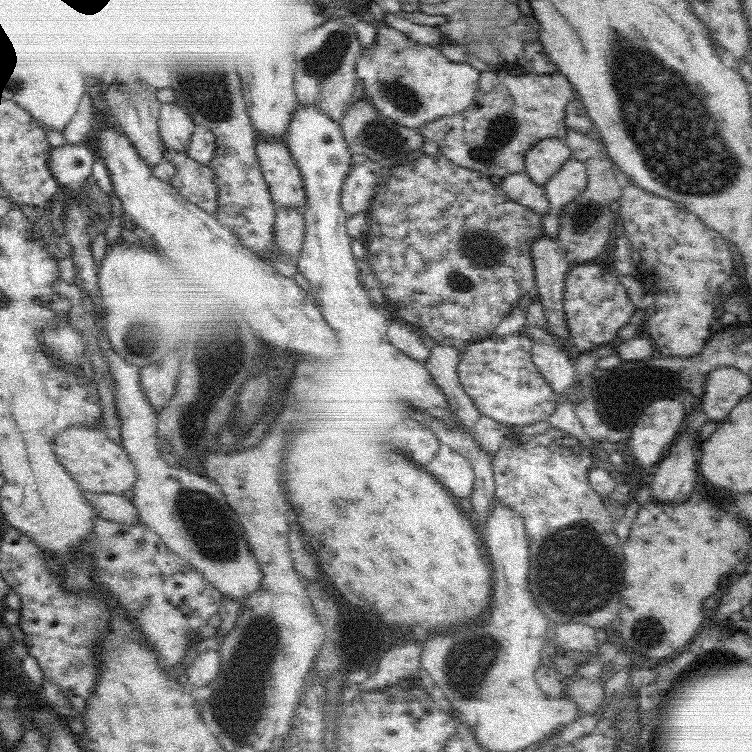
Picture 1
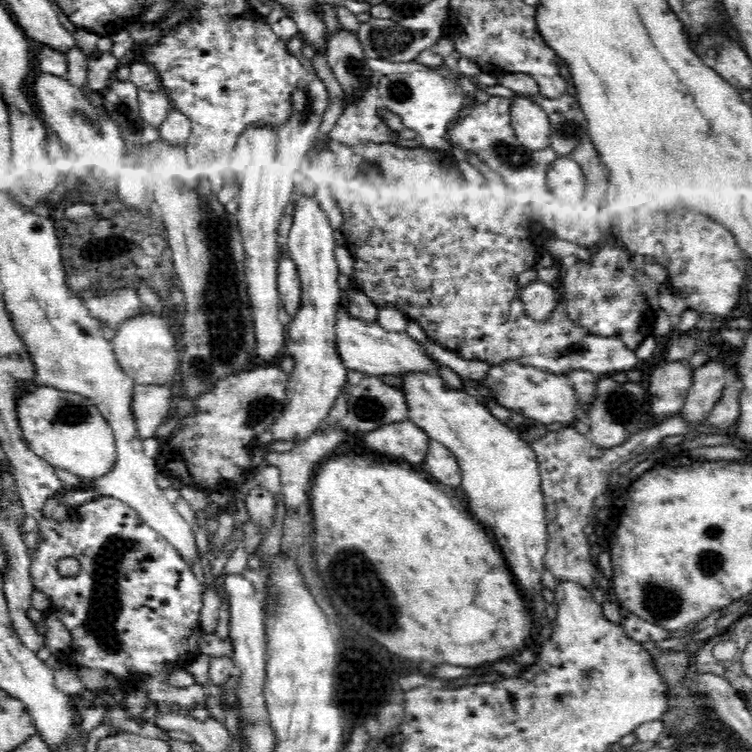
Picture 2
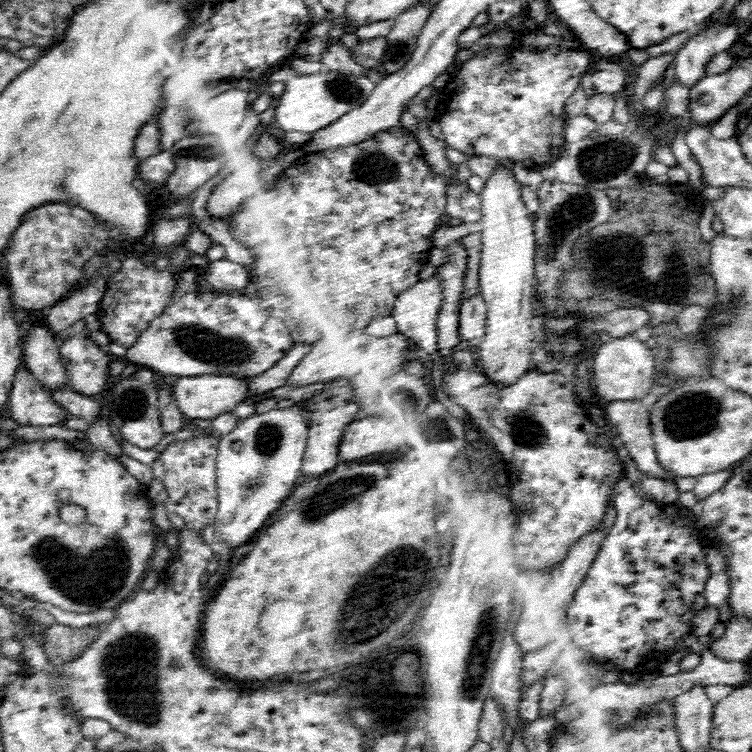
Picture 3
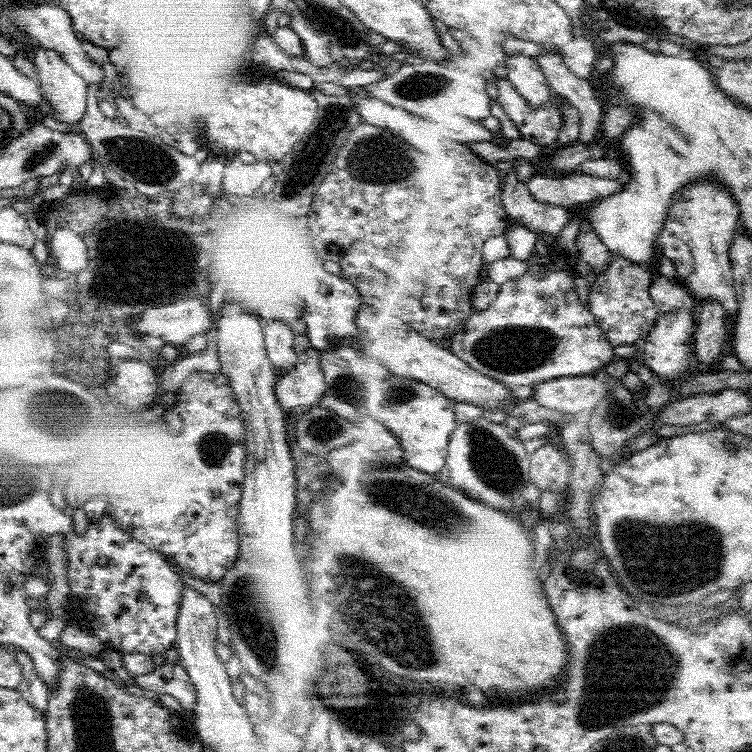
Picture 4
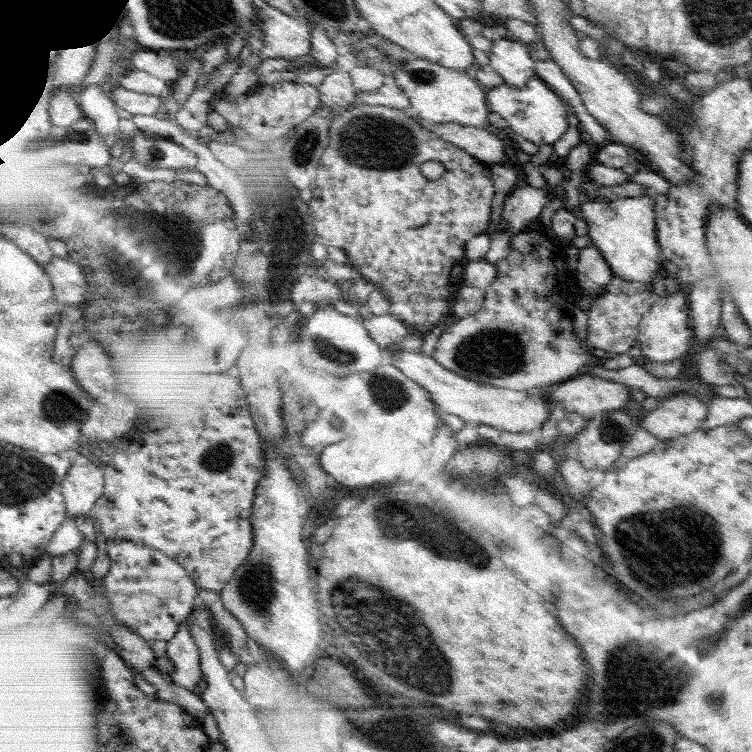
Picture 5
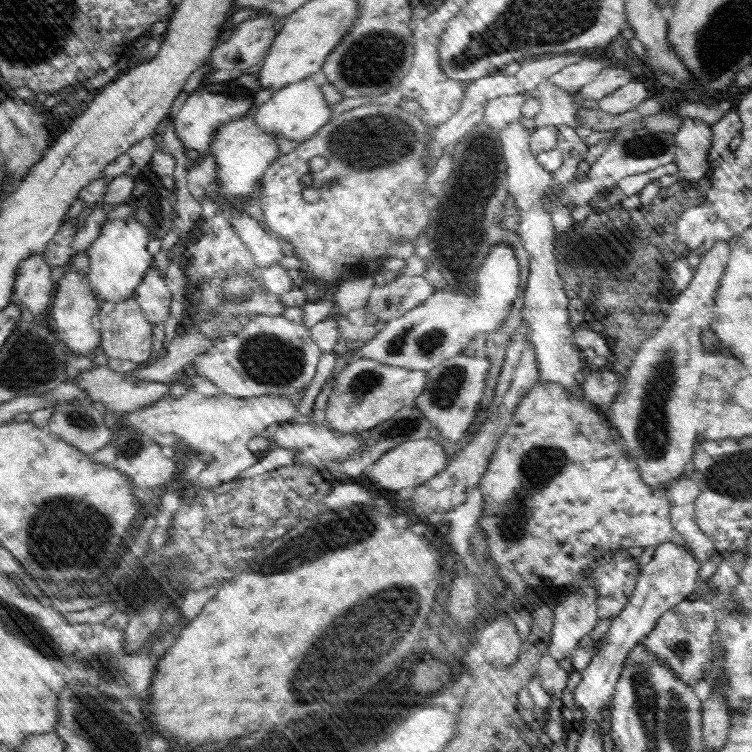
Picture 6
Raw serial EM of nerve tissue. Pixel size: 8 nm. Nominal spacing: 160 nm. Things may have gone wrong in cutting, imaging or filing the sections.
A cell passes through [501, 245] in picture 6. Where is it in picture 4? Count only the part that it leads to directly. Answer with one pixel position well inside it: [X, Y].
[354, 387]

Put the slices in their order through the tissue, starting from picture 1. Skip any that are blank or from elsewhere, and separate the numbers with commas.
1, 2, 3, 4, 5, 6

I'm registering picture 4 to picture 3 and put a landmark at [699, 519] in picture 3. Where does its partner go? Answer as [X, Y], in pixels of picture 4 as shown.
[54, 520]

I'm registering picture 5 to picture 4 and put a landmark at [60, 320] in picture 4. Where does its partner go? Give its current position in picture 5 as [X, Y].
[68, 316]

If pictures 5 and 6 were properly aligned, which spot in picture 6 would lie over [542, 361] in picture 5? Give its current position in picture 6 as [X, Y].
[204, 365]

